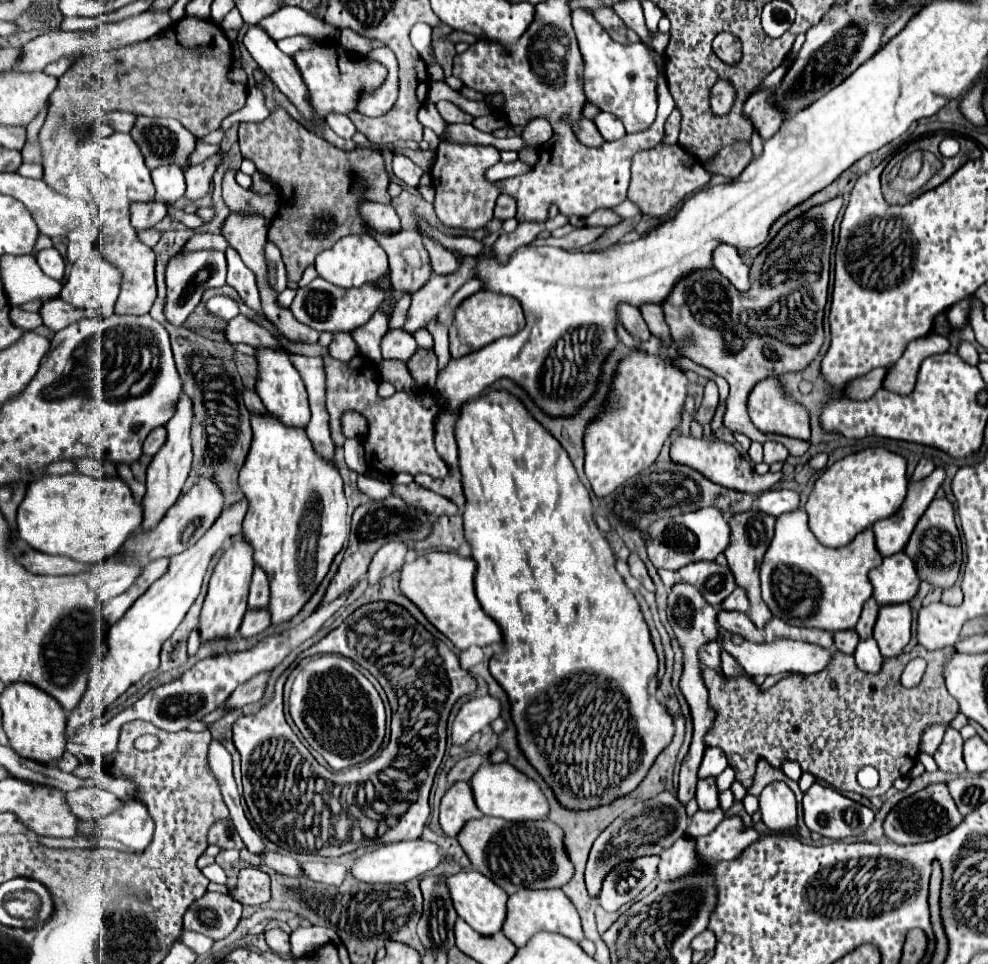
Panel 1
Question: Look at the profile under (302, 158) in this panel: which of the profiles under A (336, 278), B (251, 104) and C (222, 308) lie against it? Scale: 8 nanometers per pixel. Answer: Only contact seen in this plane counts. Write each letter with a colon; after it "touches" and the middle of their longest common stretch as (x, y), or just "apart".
A: touches (337, 241)
B: touches (256, 121)
C: apart

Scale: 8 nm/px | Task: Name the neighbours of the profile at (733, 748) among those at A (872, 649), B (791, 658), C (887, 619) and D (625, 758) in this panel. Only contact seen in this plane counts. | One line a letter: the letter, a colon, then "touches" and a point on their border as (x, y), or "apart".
A: touches (868, 671)
B: touches (816, 671)
C: touches (893, 658)
D: apart

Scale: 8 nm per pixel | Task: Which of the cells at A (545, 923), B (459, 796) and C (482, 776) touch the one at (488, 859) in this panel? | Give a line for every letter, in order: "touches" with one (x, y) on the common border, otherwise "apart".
A: touches (535, 889)
B: touches (467, 822)
C: touches (514, 821)

